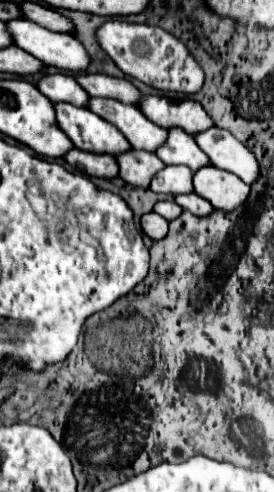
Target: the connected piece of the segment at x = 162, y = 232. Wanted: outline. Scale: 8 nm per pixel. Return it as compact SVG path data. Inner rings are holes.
M156 212L144 214L142 216L142 230L152 238L152 240L160 240L168 234L168 220L160 218Z

